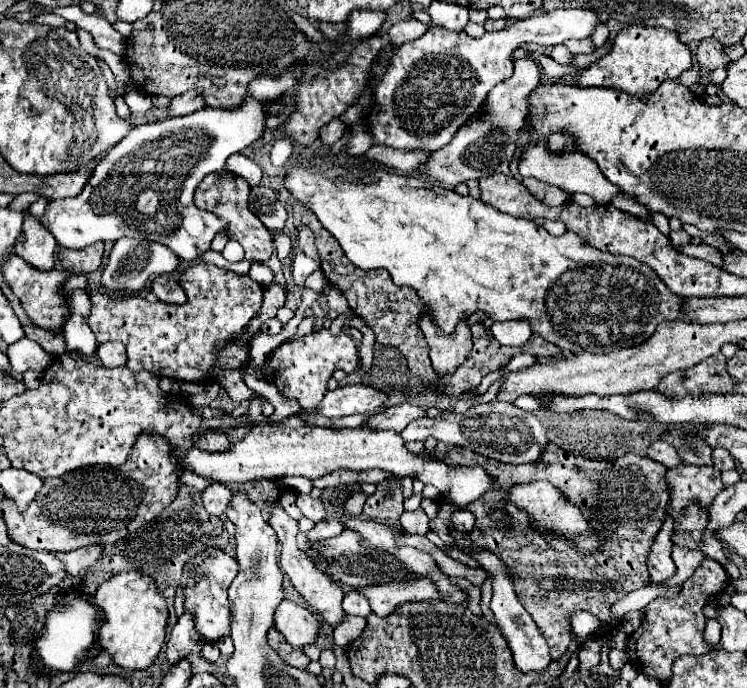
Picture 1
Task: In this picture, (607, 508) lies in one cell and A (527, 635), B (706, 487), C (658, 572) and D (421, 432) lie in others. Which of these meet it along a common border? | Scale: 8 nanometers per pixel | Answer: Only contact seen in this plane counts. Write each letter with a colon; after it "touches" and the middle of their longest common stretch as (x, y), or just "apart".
A: touches (518, 598)
B: touches (668, 489)
C: touches (651, 545)
D: touches (500, 460)

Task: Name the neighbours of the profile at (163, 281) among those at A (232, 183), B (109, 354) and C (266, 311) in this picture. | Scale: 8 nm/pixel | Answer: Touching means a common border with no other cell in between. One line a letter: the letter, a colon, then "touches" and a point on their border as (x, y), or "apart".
A: apart
B: apart
C: apart

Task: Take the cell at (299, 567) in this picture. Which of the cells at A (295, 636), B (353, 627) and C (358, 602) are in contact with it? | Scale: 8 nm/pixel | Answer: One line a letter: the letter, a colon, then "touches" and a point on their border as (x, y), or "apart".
A: touches (311, 610)
B: touches (339, 621)
C: touches (342, 600)

